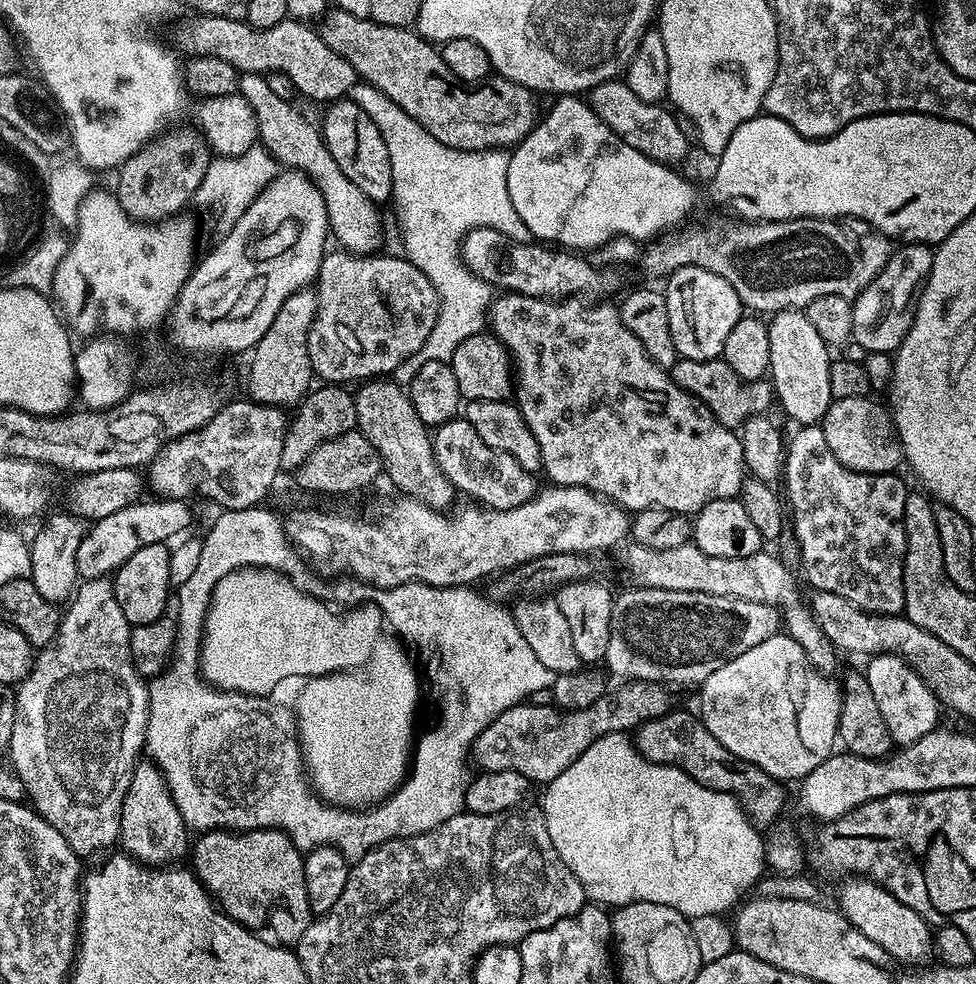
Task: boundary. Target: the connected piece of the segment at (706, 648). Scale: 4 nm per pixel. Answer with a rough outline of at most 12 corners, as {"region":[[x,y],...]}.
{"region":[[629,587],[603,663],[699,685],[782,628],[775,604]]}

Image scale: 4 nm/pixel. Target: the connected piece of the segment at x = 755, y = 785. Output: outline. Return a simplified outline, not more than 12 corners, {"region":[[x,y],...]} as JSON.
{"region":[[699,715],[635,729],[655,764],[735,796],[753,824],[781,819],[785,785],[738,760]]}

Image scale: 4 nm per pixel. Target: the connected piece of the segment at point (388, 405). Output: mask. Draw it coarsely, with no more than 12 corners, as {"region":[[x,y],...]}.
{"region":[[355,389],[356,428],[400,496],[448,510],[458,496],[409,393]]}

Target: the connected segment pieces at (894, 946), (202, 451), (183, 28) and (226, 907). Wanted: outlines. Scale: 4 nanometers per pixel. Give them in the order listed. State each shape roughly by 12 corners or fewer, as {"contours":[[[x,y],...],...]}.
{"contours":[[[848,878],[839,911],[893,960],[920,966],[934,932],[882,885]],[[247,398],[165,443],[157,497],[229,513],[281,475],[285,409]],[[232,14],[172,28],[185,57],[284,72],[301,97],[335,102],[356,71],[315,27],[252,28]],[[276,828],[201,832],[191,871],[262,942],[313,919],[304,856]]]}

